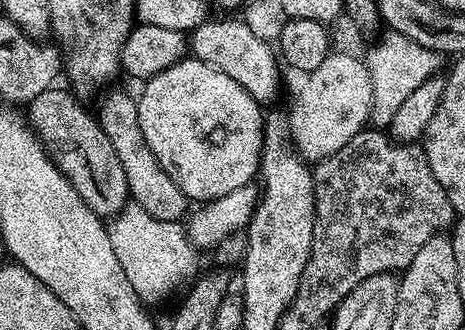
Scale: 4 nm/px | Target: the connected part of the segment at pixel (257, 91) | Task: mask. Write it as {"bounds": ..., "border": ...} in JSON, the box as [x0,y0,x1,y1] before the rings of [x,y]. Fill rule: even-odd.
{"bounds":[190,16,278,104],"border":[[[230,16],[228,20],[211,18],[207,22],[197,23],[190,34],[190,50],[193,57],[208,62],[216,67],[224,76],[238,79],[242,88],[255,98],[259,104],[267,104],[278,94],[278,66],[273,47],[271,48],[261,39],[257,31],[251,29],[240,18]],[[235,18],[235,19],[234,19]],[[274,54],[275,58],[274,59]]]}

